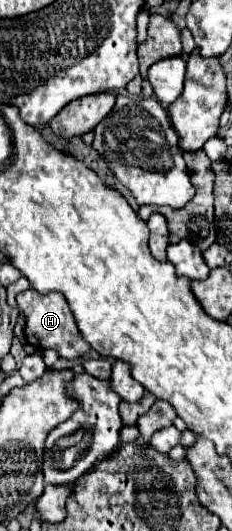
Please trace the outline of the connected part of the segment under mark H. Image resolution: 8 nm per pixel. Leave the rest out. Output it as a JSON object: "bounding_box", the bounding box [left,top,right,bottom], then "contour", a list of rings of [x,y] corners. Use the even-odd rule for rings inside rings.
{"bounding_box":[17,288,89,360],"contour":[[[31,288],[27,292],[17,294],[17,304],[25,312],[25,318],[27,318],[27,322],[25,322],[25,338],[27,338],[27,342],[31,346],[35,346],[39,350],[53,348],[53,350],[59,352],[61,358],[67,358],[67,360],[77,360],[89,350],[87,342],[79,334],[73,312],[69,310],[69,304],[67,304],[63,294],[59,294],[59,292],[37,294],[37,290]]]}

